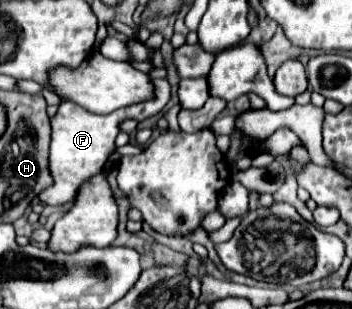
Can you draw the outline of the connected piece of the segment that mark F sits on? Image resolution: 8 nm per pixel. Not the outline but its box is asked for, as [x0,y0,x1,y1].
[39,80,171,206]

